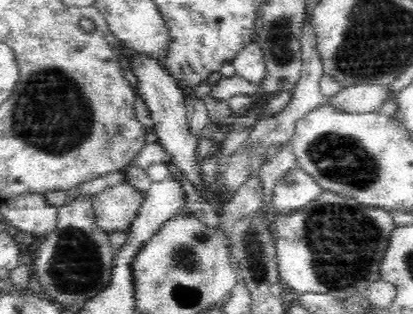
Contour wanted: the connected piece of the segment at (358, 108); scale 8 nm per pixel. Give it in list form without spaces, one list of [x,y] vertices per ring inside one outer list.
[[[359,84],[343,87],[341,92],[331,100],[333,107],[337,107],[351,114],[365,114],[378,112],[387,102],[395,97],[391,85],[388,84]]]

